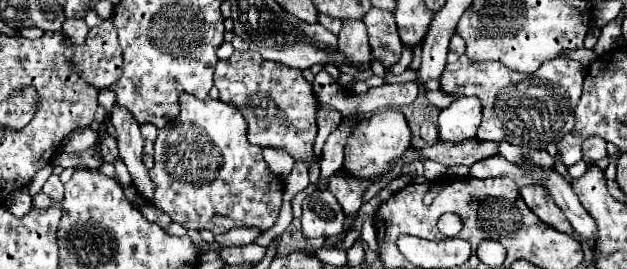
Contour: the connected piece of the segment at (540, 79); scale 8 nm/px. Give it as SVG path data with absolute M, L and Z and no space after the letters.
M466 55L452 65L446 65L440 77L440 89L456 95L474 95L482 101L480 141L506 141L524 145L534 151L544 151L550 143L558 143L574 127L574 109L578 105L586 67L572 59L552 59L542 69L524 75L506 69L500 63L470 65Z

